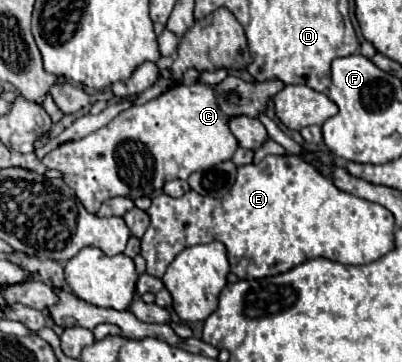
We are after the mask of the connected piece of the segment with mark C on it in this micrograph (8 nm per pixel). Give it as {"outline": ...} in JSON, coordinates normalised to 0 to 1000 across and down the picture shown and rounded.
{"outline":[[[575,204],[555,227],[530,232],[530,238],[505,232],[505,227],[485,227],[470,238],[435,232],[400,265],[351,293],[326,293],[306,304],[266,348],[246,354],[241,365],[226,365],[221,376],[201,387],[152,398],[147,409],[137,409],[107,436],[107,453],[117,464],[137,464],[157,475],[162,503],[192,530],[192,547],[201,552],[201,564],[231,591],[246,580],[246,569],[261,552],[286,547],[286,541],[316,541],[326,552],[351,547],[351,541],[386,547],[391,536],[400,536],[400,519],[415,497],[435,497],[435,492],[465,497],[470,481],[490,470],[515,470],[520,459],[535,459],[540,448],[575,442],[575,431],[585,425],[595,403],[595,387],[570,359],[570,331],[590,320],[639,326],[649,309],[659,309],[664,282],[684,271],[689,254],[704,249],[704,238],[709,232],[684,215],[659,221],[659,227],[609,227]]]}

